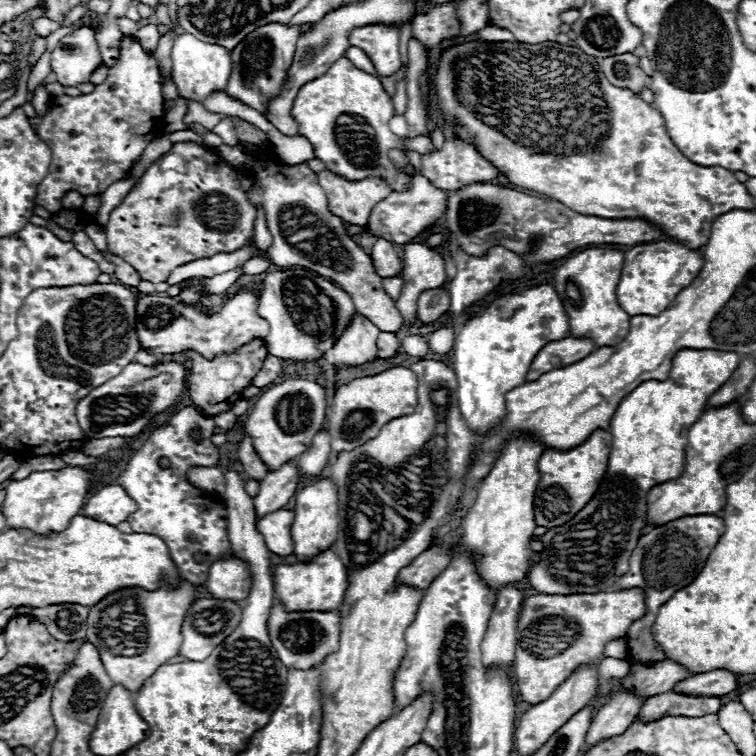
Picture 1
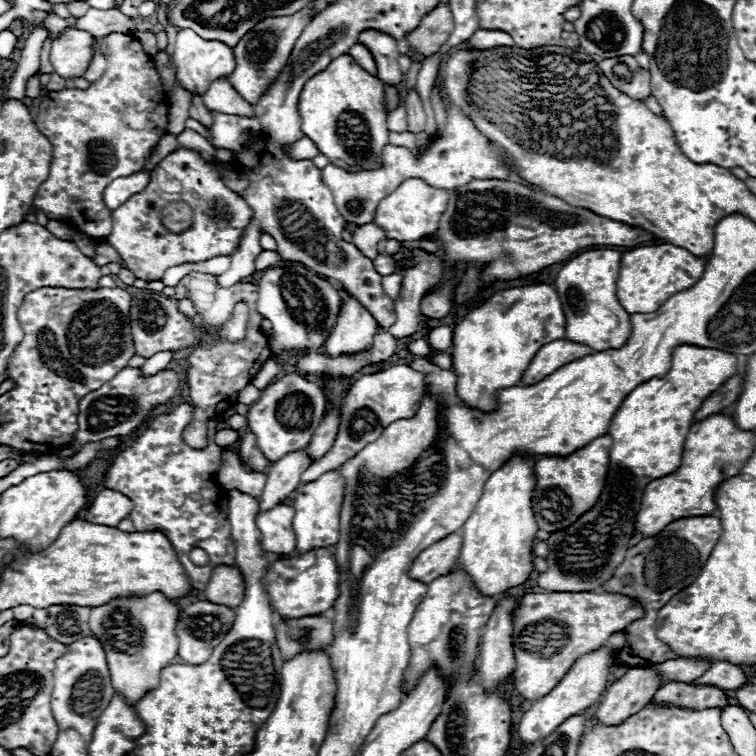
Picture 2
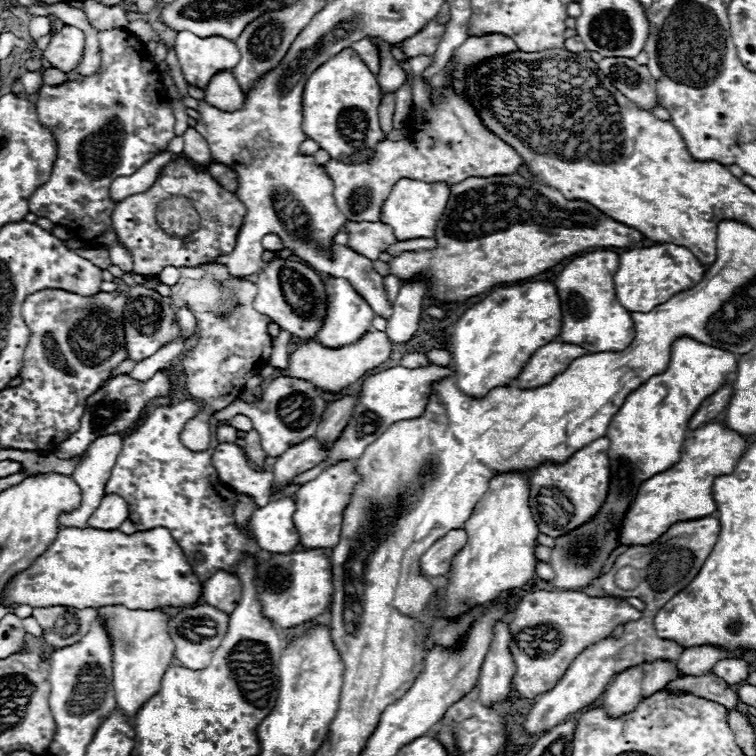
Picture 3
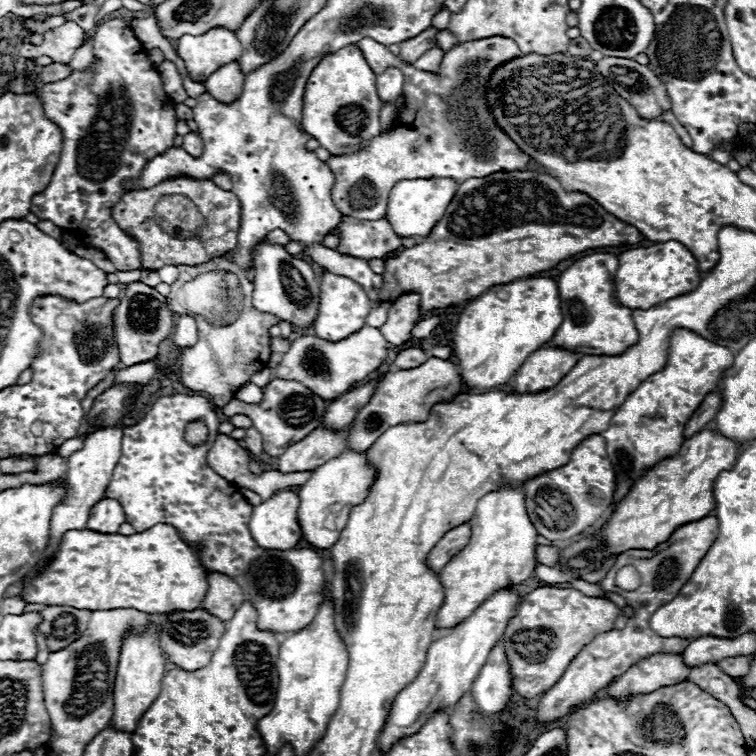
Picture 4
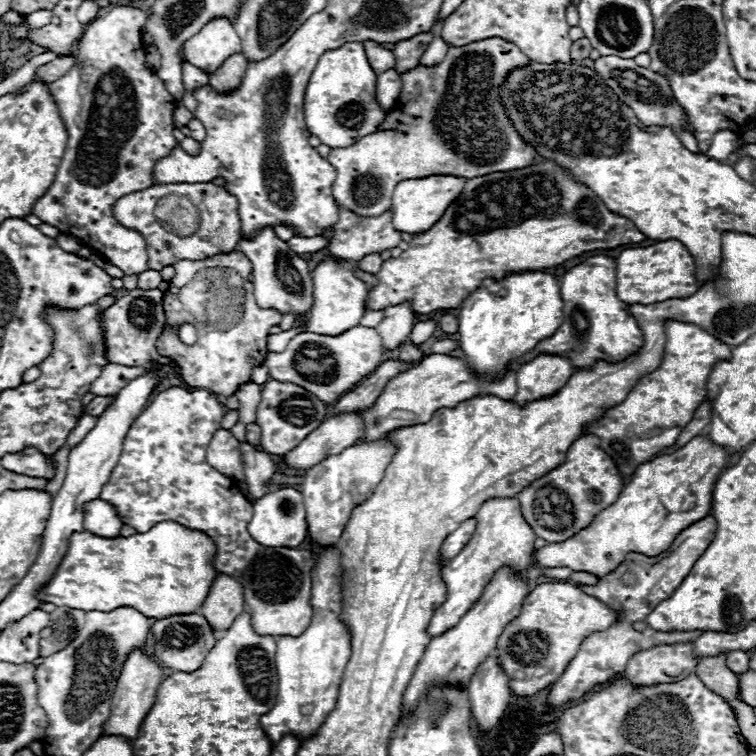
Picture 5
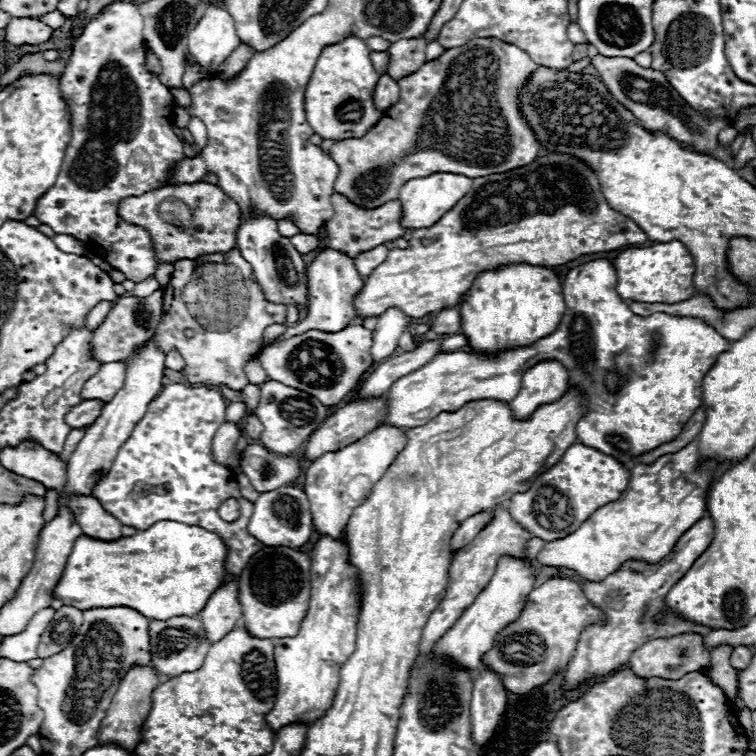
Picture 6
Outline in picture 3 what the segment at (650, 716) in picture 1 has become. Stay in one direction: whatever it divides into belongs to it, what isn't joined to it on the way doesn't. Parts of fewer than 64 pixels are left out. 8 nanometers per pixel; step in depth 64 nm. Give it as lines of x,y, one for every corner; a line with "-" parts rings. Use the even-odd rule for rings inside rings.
704,674
704,676
686,676
686,678
678,678
668,682
668,686
664,688
670,694
680,694
680,692
690,692
694,696
718,702
722,706
726,706
728,710
736,710
738,704
738,694
732,686
728,686
724,680
712,676
712,674

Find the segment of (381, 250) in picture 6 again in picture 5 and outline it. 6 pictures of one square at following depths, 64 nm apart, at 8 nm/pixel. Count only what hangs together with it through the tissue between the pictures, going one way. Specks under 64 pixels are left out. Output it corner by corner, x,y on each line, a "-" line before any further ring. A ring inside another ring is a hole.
368,254
368,256
366,256
366,258
362,258
358,264
360,264
360,268
362,268
362,270
368,270
368,272
376,274
376,272
380,272
382,256
380,256
380,254

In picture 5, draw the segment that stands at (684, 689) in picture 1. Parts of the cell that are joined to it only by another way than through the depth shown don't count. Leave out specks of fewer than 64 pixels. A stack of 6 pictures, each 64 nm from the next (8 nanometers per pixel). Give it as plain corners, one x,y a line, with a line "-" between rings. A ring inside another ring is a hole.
742,650
730,652
726,656
726,666
738,676
744,674
744,670
748,670
748,662
750,662
750,656
748,656
748,652
742,652

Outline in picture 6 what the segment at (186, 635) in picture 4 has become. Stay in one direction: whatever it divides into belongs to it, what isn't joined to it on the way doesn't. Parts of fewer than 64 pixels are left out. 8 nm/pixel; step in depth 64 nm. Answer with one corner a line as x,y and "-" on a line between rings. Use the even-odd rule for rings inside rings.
174,616
168,620
152,620
150,622
150,656
152,656
152,666
160,674
168,676
178,676
184,672
194,672
202,666
204,656
212,642
206,638
204,626
198,616

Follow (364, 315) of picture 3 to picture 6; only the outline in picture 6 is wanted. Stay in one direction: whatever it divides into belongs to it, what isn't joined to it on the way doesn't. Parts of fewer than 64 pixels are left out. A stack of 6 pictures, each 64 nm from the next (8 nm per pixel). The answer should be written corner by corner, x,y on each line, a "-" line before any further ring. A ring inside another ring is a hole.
324,248
314,262
308,266
308,316
298,322
296,326
288,326
282,336
272,340
270,344
278,344
286,338
292,338
296,334
304,334
308,330
320,330
320,332
340,332
348,328
354,318
358,316
354,308
354,298
362,292
364,278
358,274
354,260
342,252
336,252
332,248

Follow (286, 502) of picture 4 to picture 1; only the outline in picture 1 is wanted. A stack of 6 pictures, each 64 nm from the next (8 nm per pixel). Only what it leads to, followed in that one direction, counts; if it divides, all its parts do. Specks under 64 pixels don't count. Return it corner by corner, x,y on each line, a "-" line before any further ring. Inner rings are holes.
286,508
266,514
264,518
258,520
256,528
262,534
266,548
270,552
280,554
280,556
292,554
292,550
294,550
294,542
292,542
292,534
290,534
292,522
294,522
294,510
286,510

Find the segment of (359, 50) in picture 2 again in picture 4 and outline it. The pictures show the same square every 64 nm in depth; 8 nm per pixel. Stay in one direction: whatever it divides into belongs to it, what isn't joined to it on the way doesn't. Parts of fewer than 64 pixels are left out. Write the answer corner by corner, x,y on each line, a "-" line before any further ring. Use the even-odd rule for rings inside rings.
490,36
458,44
444,56
438,74
404,64
398,56
390,54
384,44
372,38
362,38
356,46
375,74
381,74
386,66
402,70
406,102
392,132
372,138
366,150
330,156
326,160
336,178
332,200
342,214
358,220
384,218
390,190
398,180
452,178
460,184
468,178
484,178
494,172
514,172
528,166
530,158
494,124
484,100
484,84
490,72
500,62
522,54
516,42
504,36

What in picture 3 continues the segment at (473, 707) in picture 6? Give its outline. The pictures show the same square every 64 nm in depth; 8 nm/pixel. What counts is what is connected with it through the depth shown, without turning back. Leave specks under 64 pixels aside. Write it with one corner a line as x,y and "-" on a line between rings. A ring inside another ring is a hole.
504,620
496,622
494,638
480,666
480,676
476,684
480,688
480,700
486,706
504,700
510,692
510,684
512,684
514,668
516,668
508,648
510,640
512,640
512,634
508,632
508,622

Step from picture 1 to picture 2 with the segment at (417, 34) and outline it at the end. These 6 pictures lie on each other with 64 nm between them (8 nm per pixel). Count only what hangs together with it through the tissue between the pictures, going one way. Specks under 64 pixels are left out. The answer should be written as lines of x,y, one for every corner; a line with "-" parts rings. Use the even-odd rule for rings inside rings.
440,2
430,14
426,14
420,24
408,34
408,42
412,48
422,52
424,56
432,56
440,50
440,46
448,40
454,30
454,20
450,6

